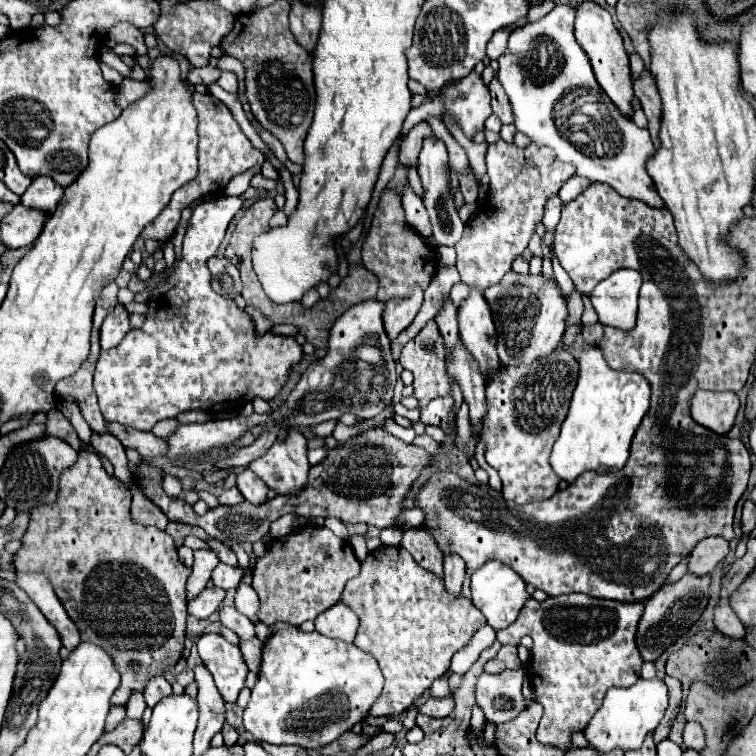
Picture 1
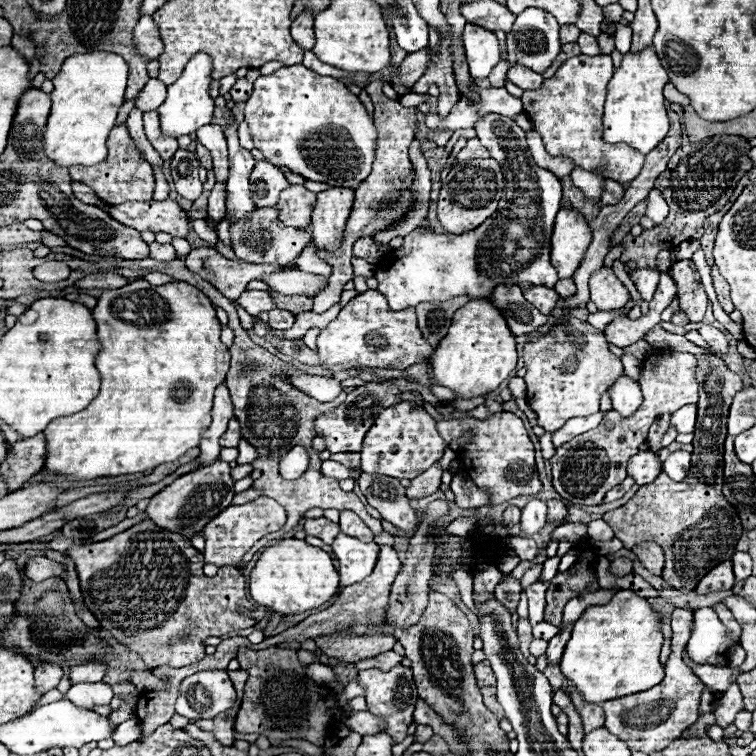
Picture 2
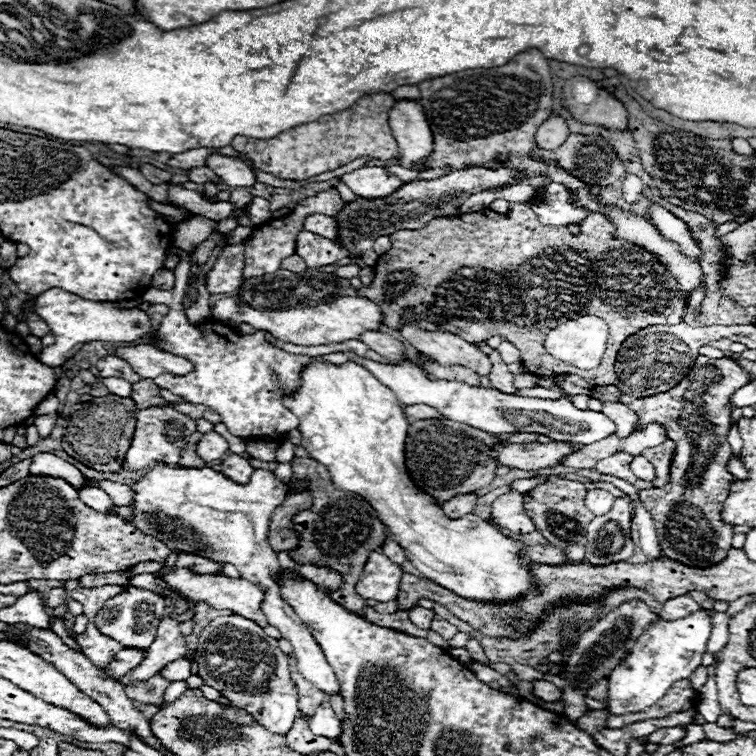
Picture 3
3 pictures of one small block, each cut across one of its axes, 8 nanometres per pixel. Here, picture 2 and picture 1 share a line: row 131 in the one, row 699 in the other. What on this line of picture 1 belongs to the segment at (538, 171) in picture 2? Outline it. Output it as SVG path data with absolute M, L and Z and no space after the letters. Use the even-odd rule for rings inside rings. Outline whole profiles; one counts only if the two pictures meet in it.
M524 666L500 674L480 674L476 682L476 704L484 710L488 722L508 722L524 710L524 678Z

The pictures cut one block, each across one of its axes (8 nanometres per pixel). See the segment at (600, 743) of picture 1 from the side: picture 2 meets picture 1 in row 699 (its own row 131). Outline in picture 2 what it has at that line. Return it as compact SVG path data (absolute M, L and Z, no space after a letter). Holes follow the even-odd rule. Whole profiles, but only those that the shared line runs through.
M648 46L640 52L626 52L622 64L614 70L608 84L606 106L604 106L604 140L610 144L626 142L632 148L648 154L658 146L658 142L668 134L670 120L666 114L666 104L662 88L668 82L668 72L662 68L660 58Z

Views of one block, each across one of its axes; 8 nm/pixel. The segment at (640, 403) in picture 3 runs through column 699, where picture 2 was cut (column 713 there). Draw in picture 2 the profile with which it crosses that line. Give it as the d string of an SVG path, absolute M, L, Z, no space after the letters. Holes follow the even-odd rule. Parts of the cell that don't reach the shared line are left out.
M654 326L650 334L644 338L650 344L656 344L674 352L692 352L698 358L698 382L700 382L700 400L698 400L698 420L694 430L694 452L692 452L692 468L682 482L674 482L664 472L648 484L640 486L640 490L628 500L628 504L610 510L602 516L618 540L630 550L642 542L656 542L666 552L666 564L662 570L662 578L676 590L690 592L704 578L708 570L718 566L724 560L730 560L736 544L744 532L736 508L722 494L722 470L724 470L724 438L726 438L726 418L732 404L734 394L742 388L742 378L726 368L726 364L716 356L704 356L702 350L686 340L680 334L666 332L660 326ZM710 518L710 536L704 536L702 552L690 550L690 540L694 536L682 536L682 532L696 528L702 520Z

